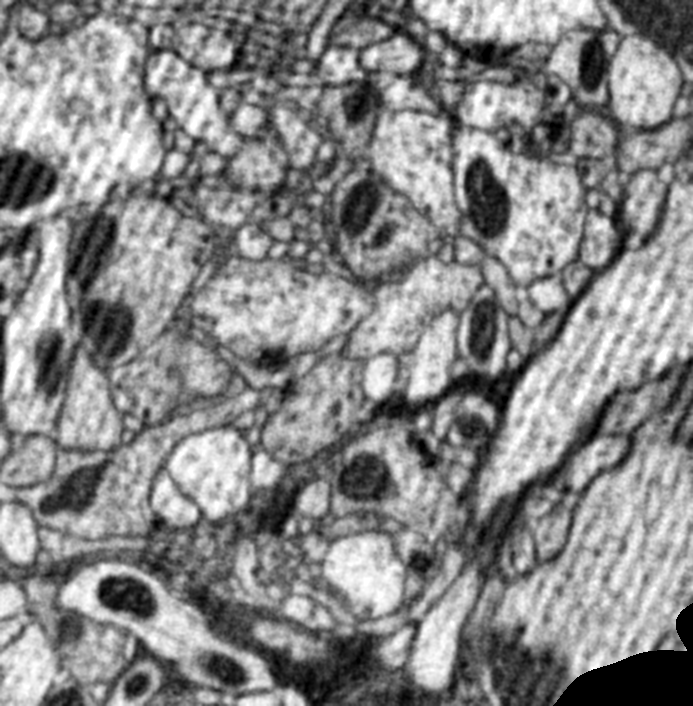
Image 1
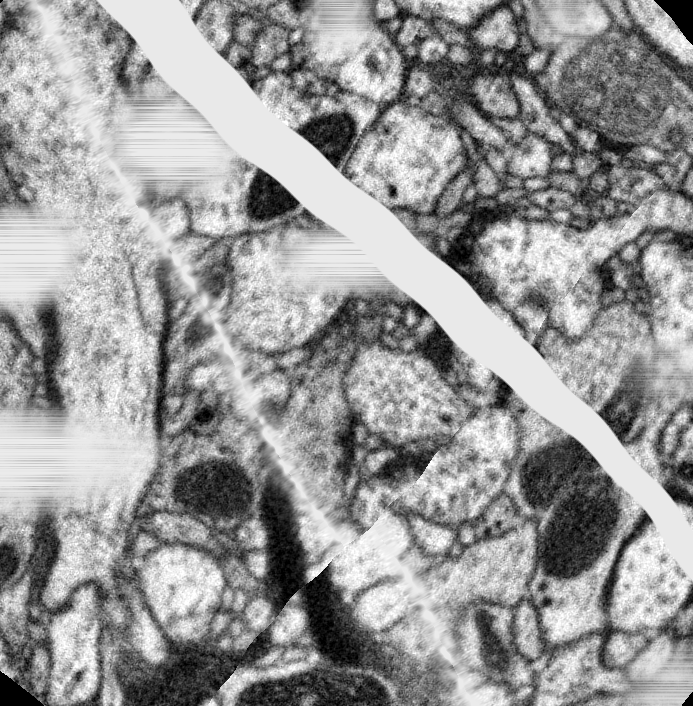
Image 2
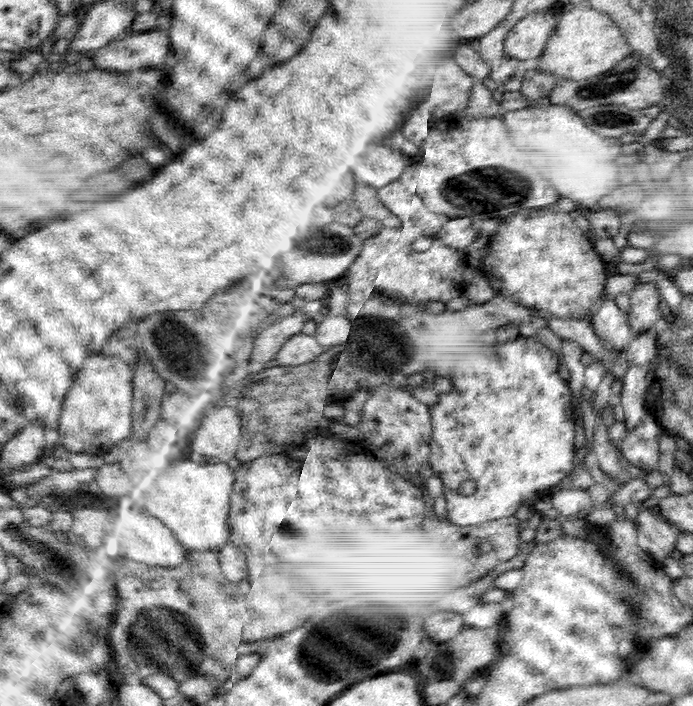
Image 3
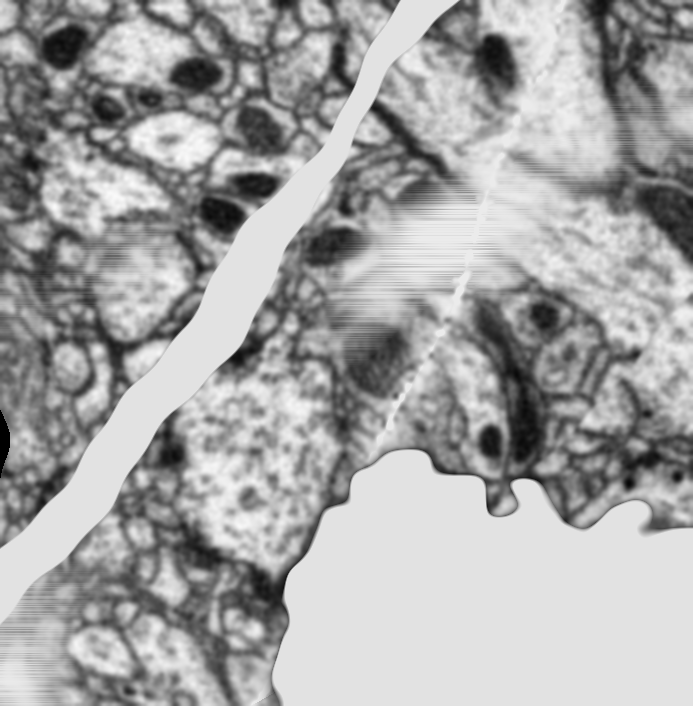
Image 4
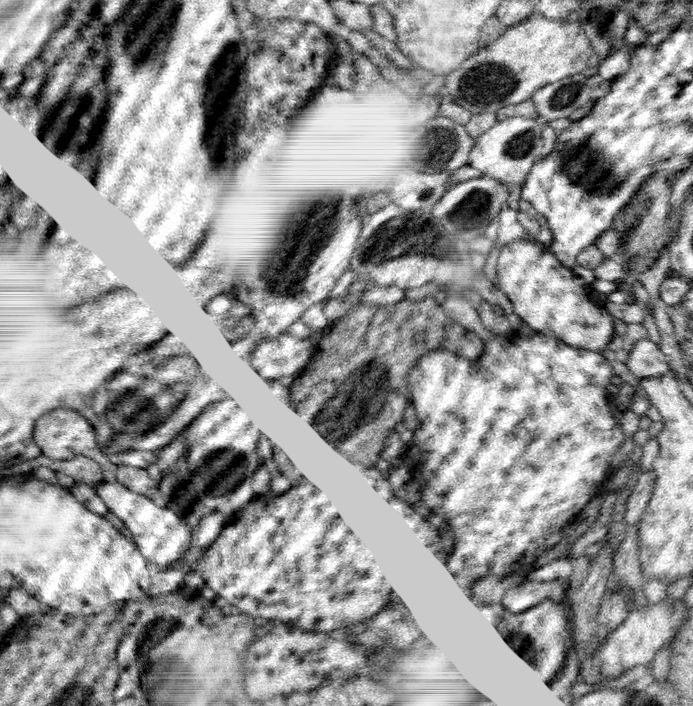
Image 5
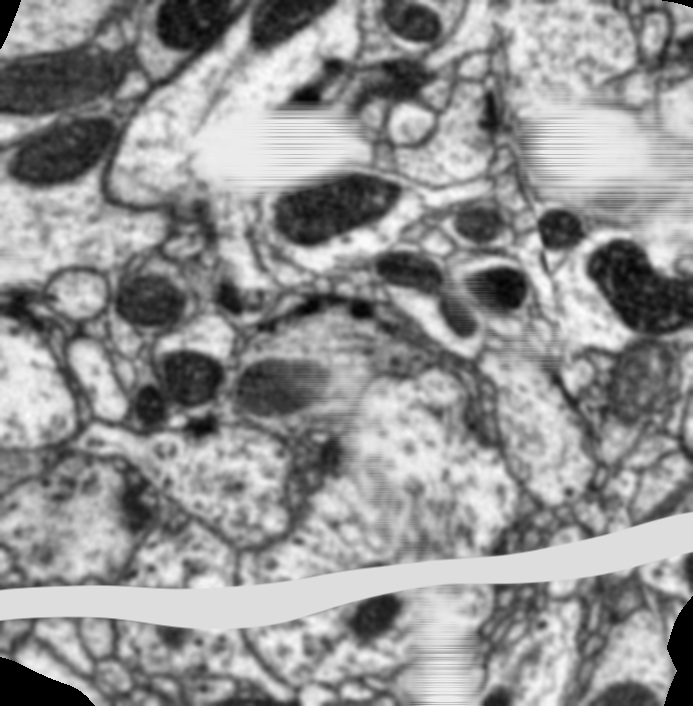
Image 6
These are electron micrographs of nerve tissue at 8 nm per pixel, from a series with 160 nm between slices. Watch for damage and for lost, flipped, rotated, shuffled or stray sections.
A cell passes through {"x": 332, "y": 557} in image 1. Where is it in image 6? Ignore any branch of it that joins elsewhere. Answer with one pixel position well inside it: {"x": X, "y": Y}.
{"x": 78, "y": 295}

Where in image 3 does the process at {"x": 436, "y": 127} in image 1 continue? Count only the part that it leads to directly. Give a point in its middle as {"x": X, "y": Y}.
{"x": 538, "y": 258}

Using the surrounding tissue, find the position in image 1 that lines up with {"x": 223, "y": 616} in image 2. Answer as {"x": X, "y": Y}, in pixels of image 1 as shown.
{"x": 297, "y": 594}

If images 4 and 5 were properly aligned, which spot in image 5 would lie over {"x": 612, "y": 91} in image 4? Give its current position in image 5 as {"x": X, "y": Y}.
{"x": 109, "y": 119}

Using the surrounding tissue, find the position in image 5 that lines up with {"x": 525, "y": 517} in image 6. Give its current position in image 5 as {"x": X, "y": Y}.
{"x": 597, "y": 384}

